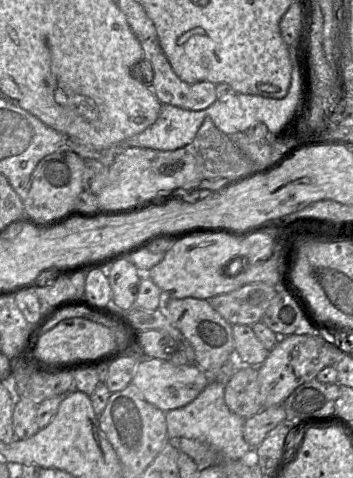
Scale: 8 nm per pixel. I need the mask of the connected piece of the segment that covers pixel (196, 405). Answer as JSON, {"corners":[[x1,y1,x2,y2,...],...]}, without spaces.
{"corners":[[210,381,204,390,189,404,165,412,167,436,169,440,182,437,196,439,209,444,225,460,247,460,252,449,244,440,245,419,233,413,224,400,225,381]]}

